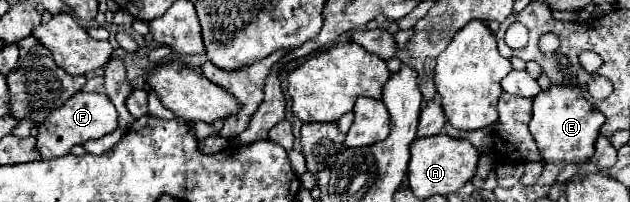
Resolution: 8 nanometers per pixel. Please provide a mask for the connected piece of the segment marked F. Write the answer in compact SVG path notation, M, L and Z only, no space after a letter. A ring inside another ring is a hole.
M75 93L69 101L65 101L63 107L55 109L45 123L39 125L37 133L37 151L41 153L41 159L53 159L63 157L71 151L73 145L83 145L89 139L105 137L107 133L113 133L117 129L117 111L115 105L109 101L103 93Z

